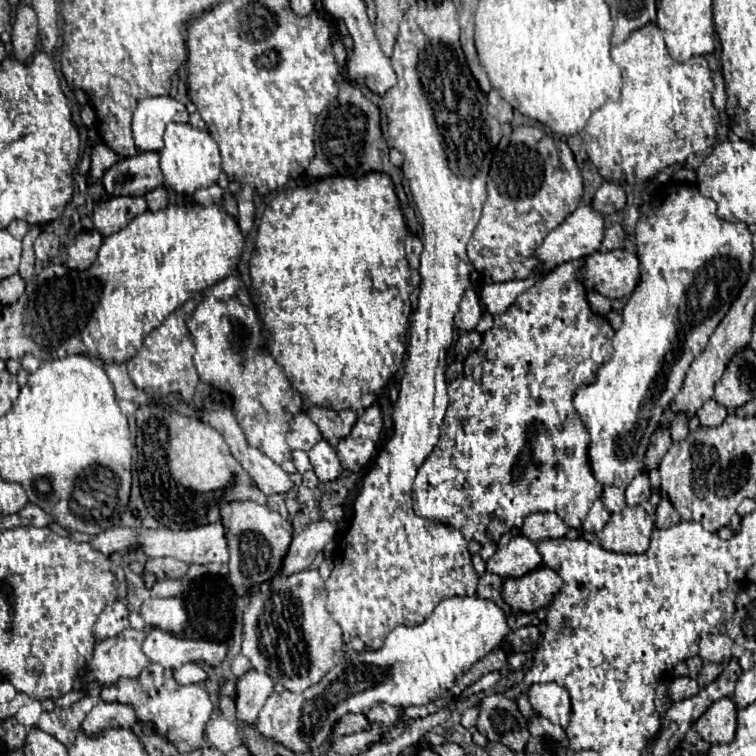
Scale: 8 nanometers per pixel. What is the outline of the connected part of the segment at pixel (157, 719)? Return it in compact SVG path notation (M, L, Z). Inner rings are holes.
M146 671L146 675L142 677L120 679L114 685L104 687L102 699L132 705L136 711L136 719L144 725L144 733L156 733L168 739L180 753L190 753L204 747L204 727L214 705L202 685L178 685L174 677L168 675L168 671L164 671L162 677L152 677L152 673Z

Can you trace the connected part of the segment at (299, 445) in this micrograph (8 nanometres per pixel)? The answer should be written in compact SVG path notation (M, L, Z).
M298 413L296 417L292 417L292 421L288 421L290 429L288 429L288 447L294 449L310 449L318 443L318 439L322 437L318 431L318 425L306 415L306 413Z

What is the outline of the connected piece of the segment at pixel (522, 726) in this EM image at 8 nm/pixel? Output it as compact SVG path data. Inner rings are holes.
M502 693L480 701L480 717L476 727L488 737L488 741L500 741L512 751L524 753L528 747L528 721L522 717L516 701L506 699Z

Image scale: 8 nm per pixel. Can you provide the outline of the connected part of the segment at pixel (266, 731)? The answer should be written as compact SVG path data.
M450 597L440 601L440 605L434 609L434 613L420 625L406 627L398 625L392 629L384 645L380 649L366 649L356 655L352 661L344 661L338 667L330 669L324 679L316 685L318 695L308 697L306 693L292 693L292 691L282 691L282 693L272 693L256 721L256 731L262 733L266 739L284 745L286 749L304 755L304 753L314 753L324 741L330 739L330 733L336 725L336 721L346 715L346 713L368 713L378 701L394 707L410 707L410 705L428 705L428 701L436 701L444 697L452 689L452 685L458 679L458 673L464 675L476 661L484 659L490 651L494 651L504 637L508 635L508 625L506 625L506 615L502 613L500 607L496 607L488 599L478 599L478 597Z

